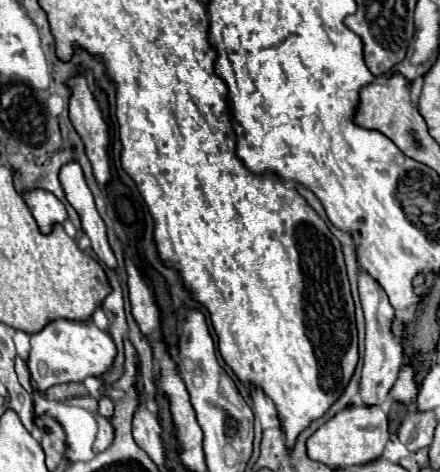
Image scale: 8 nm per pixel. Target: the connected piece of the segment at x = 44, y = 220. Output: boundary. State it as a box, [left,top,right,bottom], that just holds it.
[22,189,68,233]

